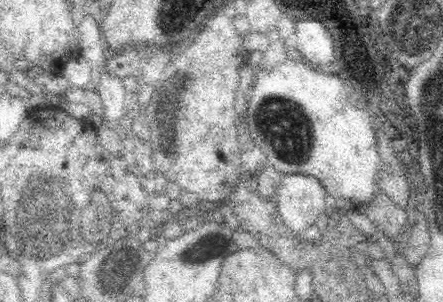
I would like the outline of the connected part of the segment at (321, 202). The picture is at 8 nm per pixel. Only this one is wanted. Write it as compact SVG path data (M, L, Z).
M283 174L274 200L283 222L296 233L312 228L326 203L328 191L314 176Z

